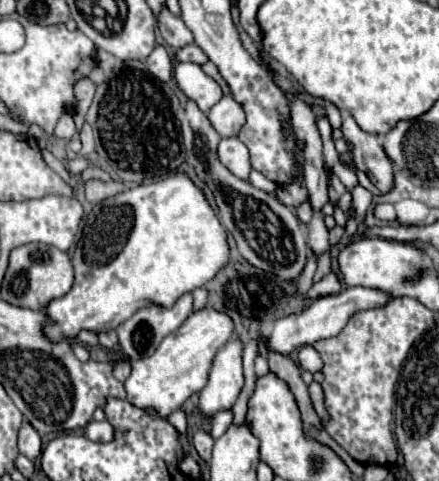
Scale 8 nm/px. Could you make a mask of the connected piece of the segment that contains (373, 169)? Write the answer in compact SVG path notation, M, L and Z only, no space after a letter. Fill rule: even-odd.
M350 115L342 121L342 133L348 145L348 157L356 163L356 167L370 177L378 191L390 191L390 185L394 181L394 167L388 155L384 153L382 145L378 143L378 135L362 131Z

